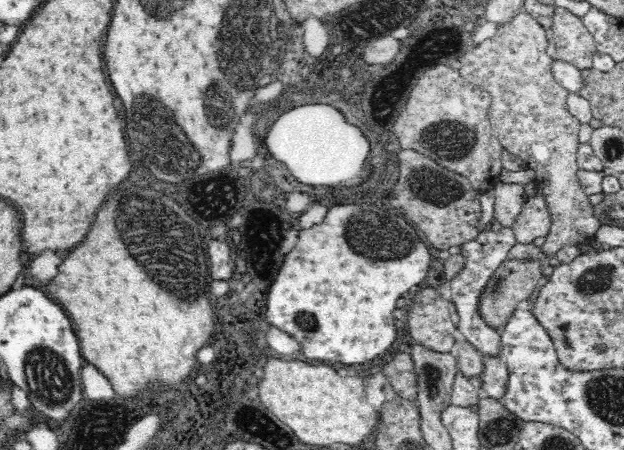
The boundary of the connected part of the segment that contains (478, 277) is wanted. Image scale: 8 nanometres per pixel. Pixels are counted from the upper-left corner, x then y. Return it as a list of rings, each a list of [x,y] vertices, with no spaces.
[[[504,227],[500,229],[500,233],[496,233],[492,229],[483,230],[474,241],[462,245],[460,253],[466,256],[468,267],[451,282],[452,305],[458,322],[457,328],[466,337],[467,342],[480,350],[484,356],[499,358],[503,345],[501,345],[501,331],[492,329],[477,313],[478,299],[492,277],[492,273],[506,261],[508,250],[516,242],[512,229]]]

